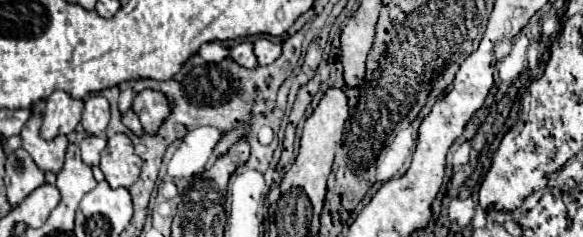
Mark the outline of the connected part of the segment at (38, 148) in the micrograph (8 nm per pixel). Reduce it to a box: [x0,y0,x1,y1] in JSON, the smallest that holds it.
[20,101,68,173]

